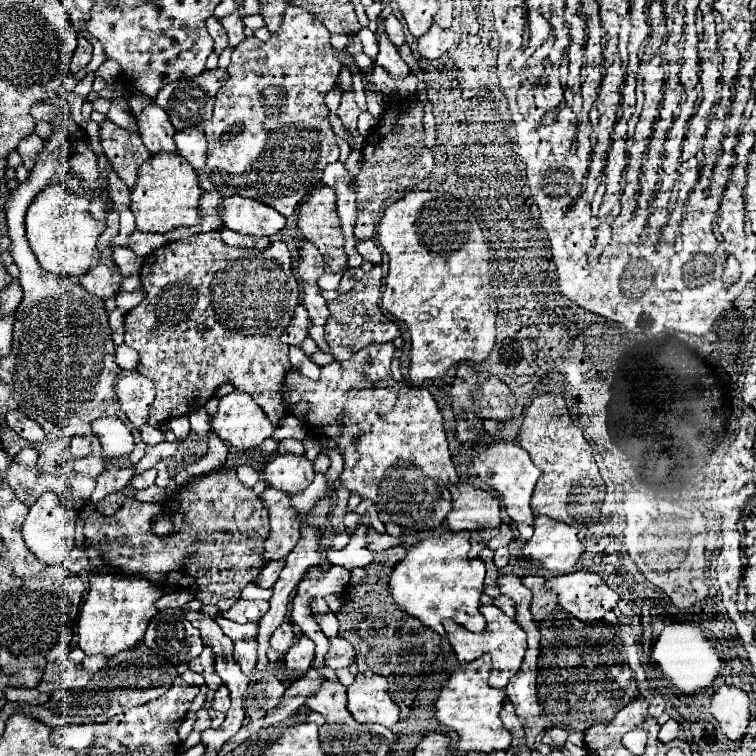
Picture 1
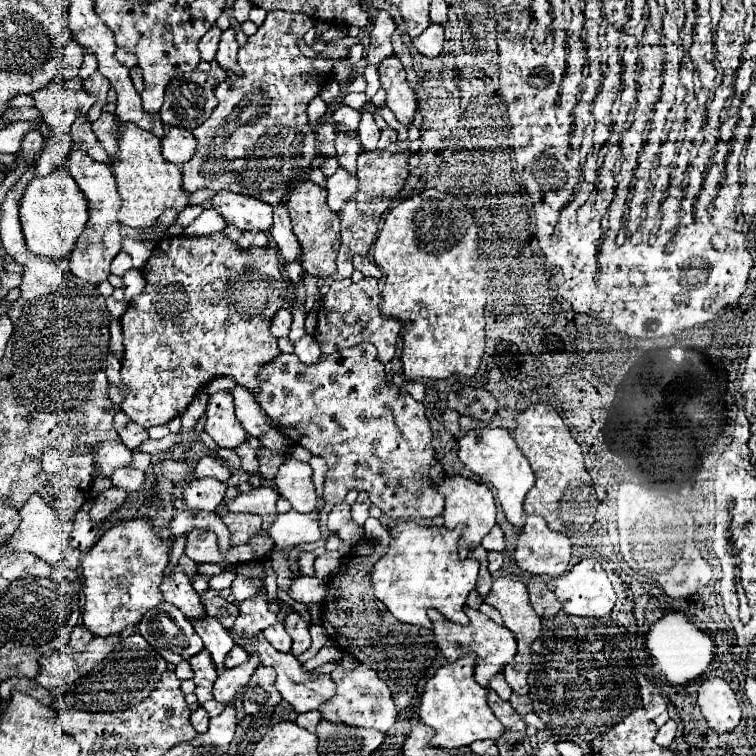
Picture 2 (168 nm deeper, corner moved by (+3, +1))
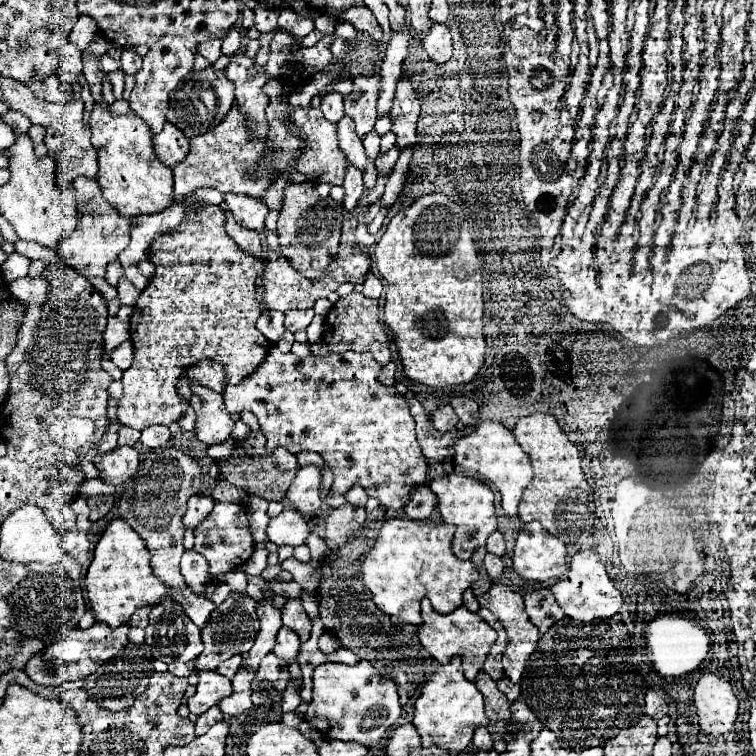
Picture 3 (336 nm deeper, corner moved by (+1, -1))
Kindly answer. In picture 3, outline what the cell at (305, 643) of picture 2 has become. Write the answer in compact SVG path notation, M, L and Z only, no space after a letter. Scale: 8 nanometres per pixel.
M289 598L287 604L283 606L283 626L295 630L301 638L301 642L307 642L311 636L311 620L301 604L299 598Z

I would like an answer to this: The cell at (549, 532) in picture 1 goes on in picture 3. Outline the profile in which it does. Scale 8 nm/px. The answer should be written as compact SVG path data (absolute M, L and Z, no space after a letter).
M529 522L517 536L513 568L521 578L533 582L561 578L567 572L565 544L545 532L539 522Z

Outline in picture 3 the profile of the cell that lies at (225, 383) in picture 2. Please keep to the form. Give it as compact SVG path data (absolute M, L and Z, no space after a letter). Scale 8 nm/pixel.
M271 346L257 370L243 378L237 386L227 386L223 398L229 412L243 408L257 416L261 432L267 438L267 450L285 448L291 454L299 454L303 450L317 452L333 470L333 494L345 494L351 486L359 484L365 488L367 496L377 498L383 506L391 506L397 514L407 514L411 520L427 520L437 498L427 486L427 460L423 458L415 438L415 420L407 410L407 400L397 394L393 386L377 382L379 368L381 364L365 352L299 358L293 352L283 354L277 346Z

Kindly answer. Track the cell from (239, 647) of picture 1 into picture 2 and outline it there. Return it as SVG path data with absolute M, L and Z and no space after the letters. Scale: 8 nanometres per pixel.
M235 644L235 646L231 648L231 652L227 654L227 658L225 658L225 664L227 664L227 668L235 668L235 666L247 662L247 660L249 660L249 654L247 654L241 646Z

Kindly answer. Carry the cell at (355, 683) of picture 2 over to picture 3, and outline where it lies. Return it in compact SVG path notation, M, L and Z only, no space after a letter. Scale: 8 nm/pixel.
M359 660L355 666L321 664L313 672L313 700L307 708L305 720L325 738L357 742L373 748L381 742L385 730L399 720L397 686L391 678L383 678L371 662Z

